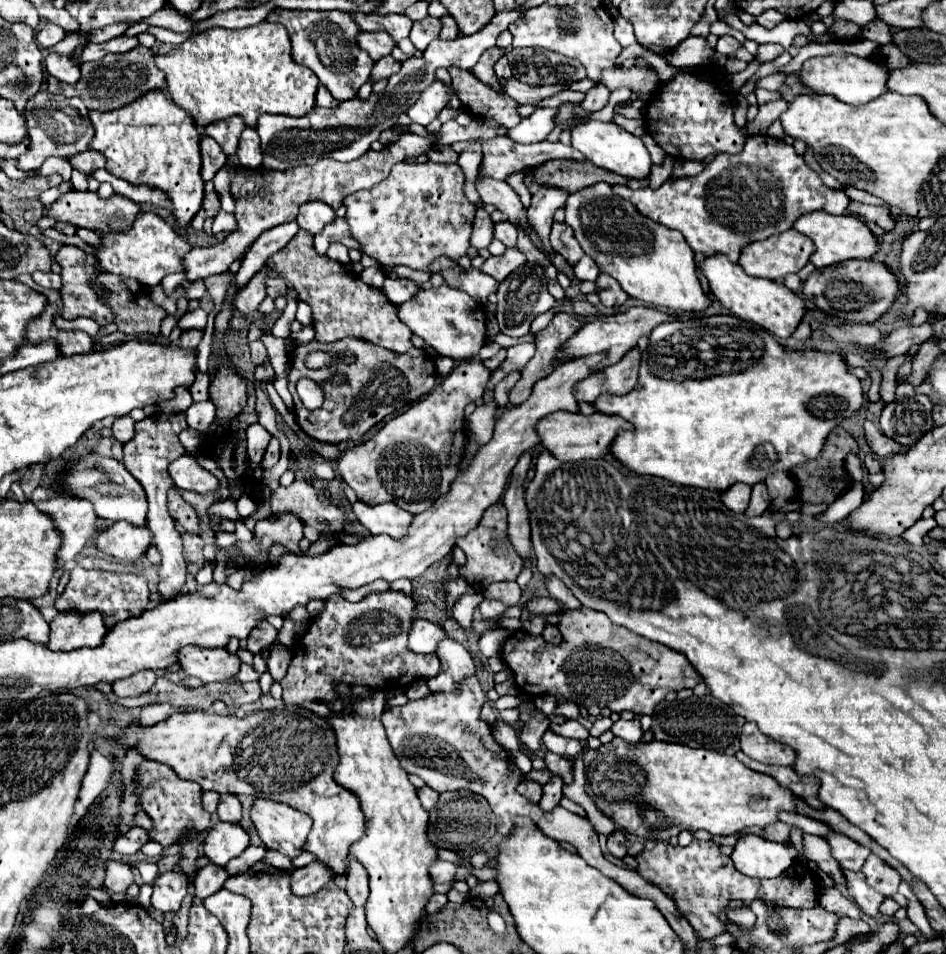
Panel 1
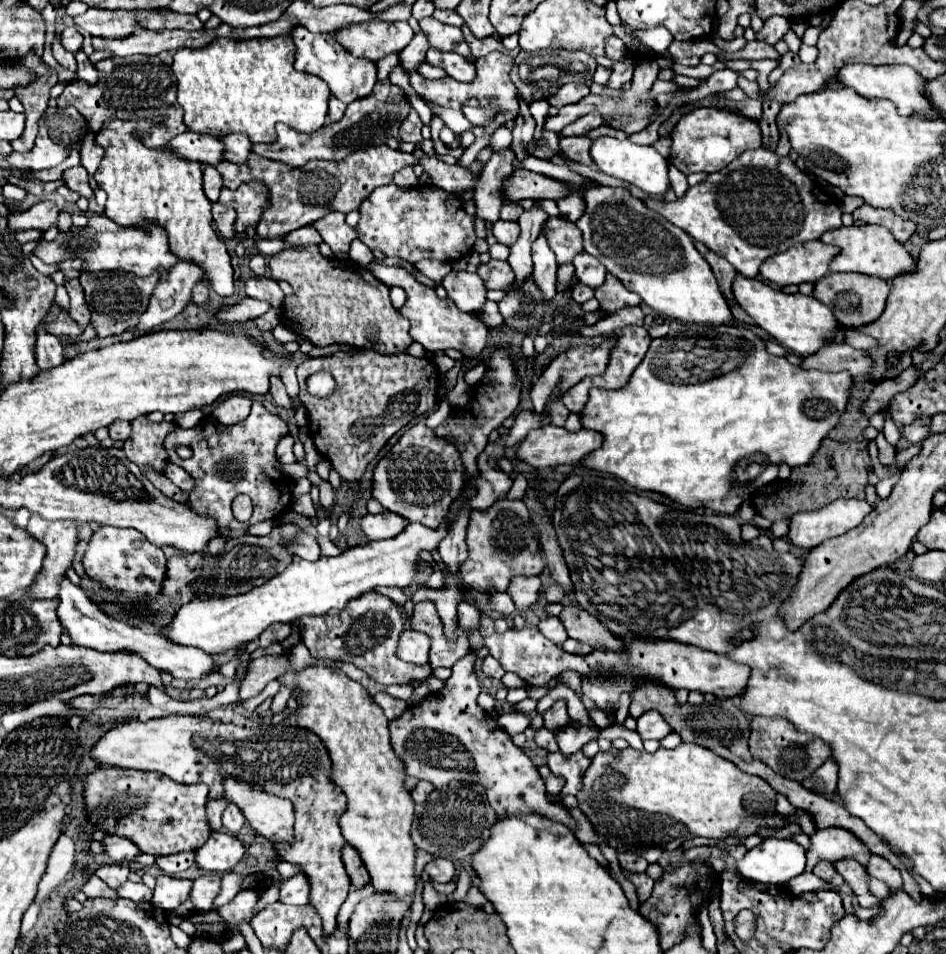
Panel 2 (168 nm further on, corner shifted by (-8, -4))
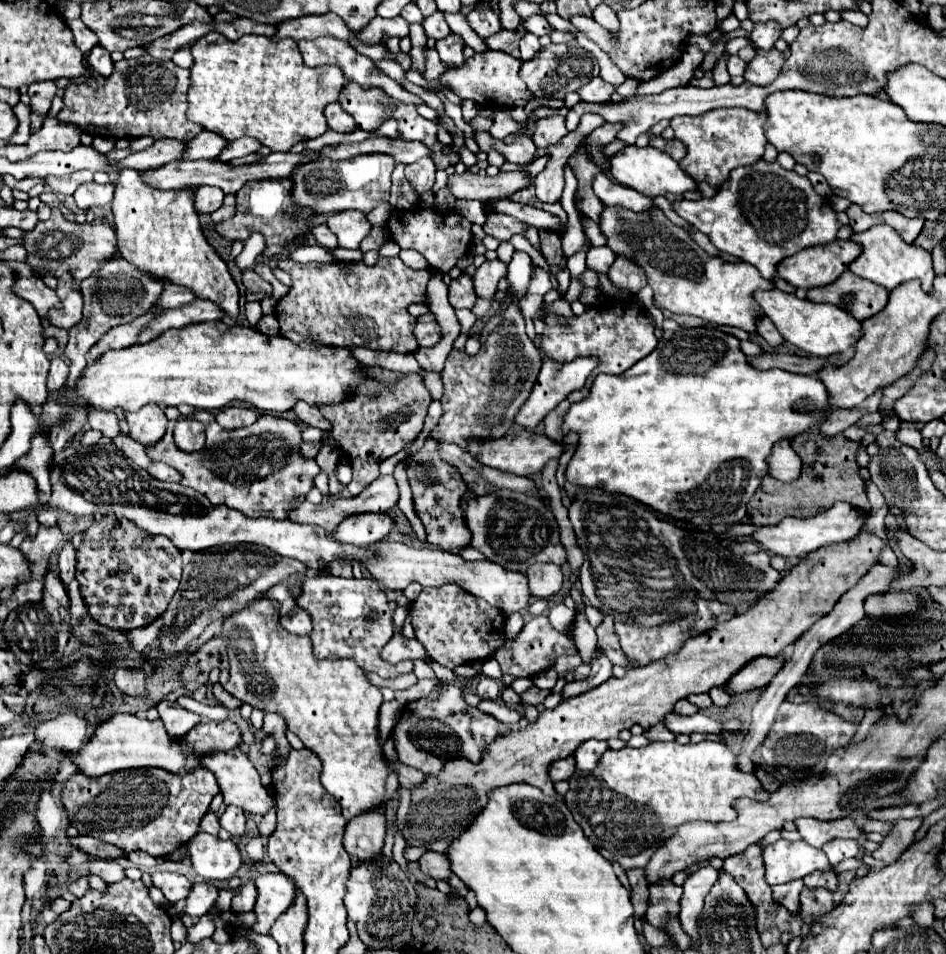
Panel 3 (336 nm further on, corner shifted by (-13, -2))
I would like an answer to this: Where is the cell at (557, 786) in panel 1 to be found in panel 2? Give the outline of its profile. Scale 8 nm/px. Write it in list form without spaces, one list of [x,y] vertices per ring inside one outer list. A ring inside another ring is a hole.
[[[582,751],[572,753],[572,755],[564,755],[564,753],[548,753],[548,767],[556,777],[562,777],[564,789],[560,793],[560,797],[564,795],[576,795],[582,789],[582,777],[584,771],[588,769],[590,759],[582,755]]]

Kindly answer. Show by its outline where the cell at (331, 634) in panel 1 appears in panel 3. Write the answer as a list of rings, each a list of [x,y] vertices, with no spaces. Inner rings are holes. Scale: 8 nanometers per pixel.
[[[321,575],[321,577],[307,577],[303,583],[303,595],[297,599],[299,607],[305,607],[311,617],[313,617],[313,651],[319,655],[319,659],[355,659],[359,667],[365,671],[377,673],[379,677],[397,677],[403,673],[413,671],[413,661],[401,661],[399,665],[385,663],[379,653],[381,649],[389,643],[393,637],[393,611],[387,603],[387,595],[379,589],[377,581],[373,579],[343,579],[343,577],[333,577],[333,575]]]

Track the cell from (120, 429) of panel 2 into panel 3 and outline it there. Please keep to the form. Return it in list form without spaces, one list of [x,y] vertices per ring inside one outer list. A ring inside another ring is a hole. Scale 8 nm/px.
[[[89,409],[89,425],[91,429],[97,429],[103,433],[103,437],[113,439],[119,433],[119,423],[115,413],[111,411],[99,411],[99,409]]]

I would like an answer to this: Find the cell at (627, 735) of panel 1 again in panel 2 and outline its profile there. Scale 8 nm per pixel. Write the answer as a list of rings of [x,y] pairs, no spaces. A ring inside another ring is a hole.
[[[646,711],[640,719],[638,719],[638,727],[636,727],[638,735],[642,737],[642,741],[646,739],[662,739],[664,735],[668,735],[672,729],[668,729],[668,723],[664,721],[664,717],[660,717],[660,713],[656,711]]]

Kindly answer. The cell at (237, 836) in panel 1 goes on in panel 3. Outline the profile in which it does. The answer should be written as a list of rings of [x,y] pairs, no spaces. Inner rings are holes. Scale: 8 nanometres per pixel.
[[[197,833],[189,841],[189,859],[197,875],[207,881],[231,879],[241,867],[239,849],[231,839],[221,841],[205,833]]]

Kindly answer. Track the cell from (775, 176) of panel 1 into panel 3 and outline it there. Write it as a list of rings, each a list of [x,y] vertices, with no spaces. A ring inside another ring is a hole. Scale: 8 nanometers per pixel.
[[[763,159],[753,167],[731,171],[731,179],[723,183],[715,197],[701,201],[681,199],[673,203],[673,209],[695,229],[703,231],[719,251],[755,265],[765,279],[775,277],[777,265],[785,257],[813,245],[831,243],[839,231],[835,211],[813,191],[807,177],[785,171],[777,161],[765,163]]]

